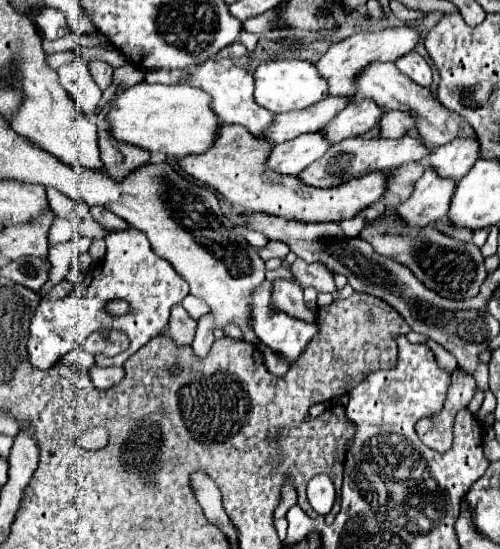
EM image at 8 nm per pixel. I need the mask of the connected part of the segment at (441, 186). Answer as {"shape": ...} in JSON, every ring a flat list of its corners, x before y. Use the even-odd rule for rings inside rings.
{"shape":[[425,169,423,177,415,183,411,197,391,209,395,217,411,227,427,227,445,219,449,201,455,193,455,181,439,177,433,169]]}

